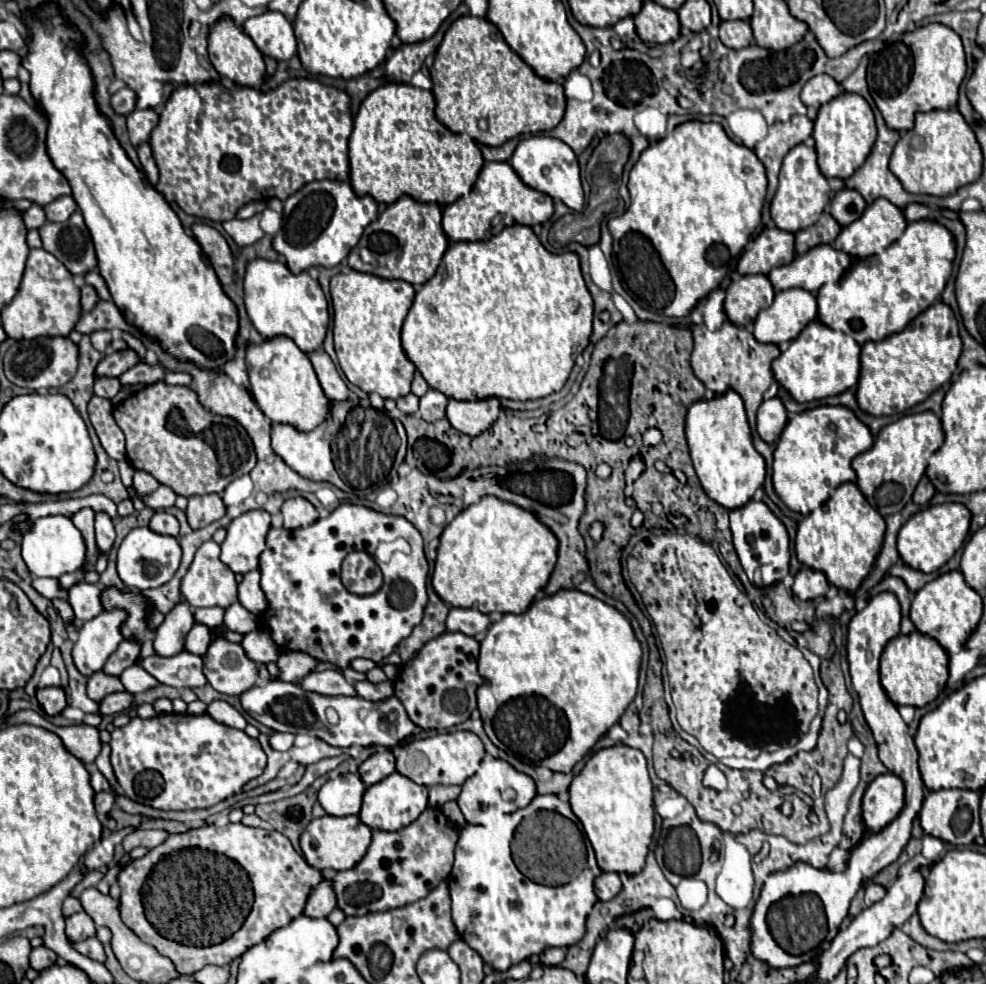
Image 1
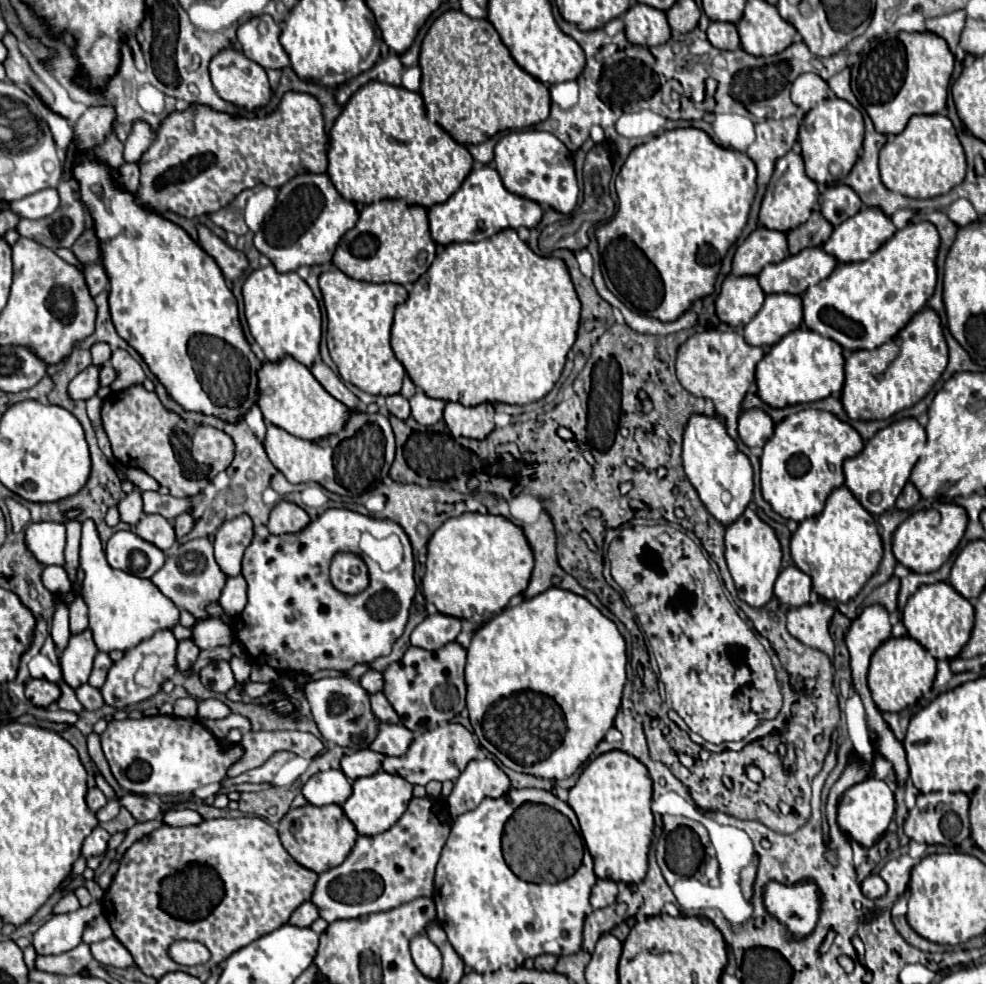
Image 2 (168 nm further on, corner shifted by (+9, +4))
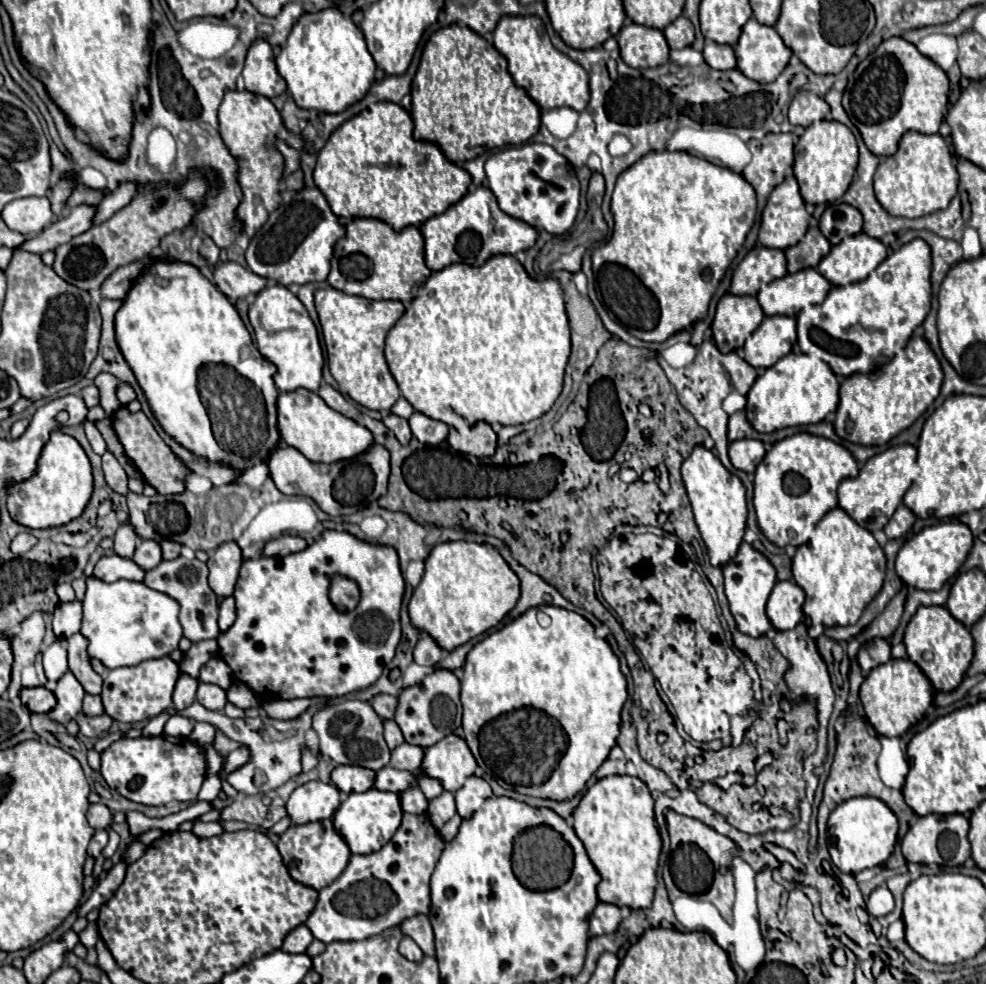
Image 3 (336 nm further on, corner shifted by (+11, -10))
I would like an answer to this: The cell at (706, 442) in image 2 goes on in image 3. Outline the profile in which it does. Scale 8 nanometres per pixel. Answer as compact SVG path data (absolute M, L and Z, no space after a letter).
M696 447L692 455L682 463L682 477L686 491L694 509L694 519L700 529L702 541L708 549L710 563L714 567L724 567L736 553L746 529L746 489L738 477L724 469L712 451L706 447Z

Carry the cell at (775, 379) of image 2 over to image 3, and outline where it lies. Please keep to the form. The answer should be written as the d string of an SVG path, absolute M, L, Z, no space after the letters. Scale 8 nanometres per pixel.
M794 349L776 365L760 371L746 395L746 417L758 433L772 433L784 427L798 427L824 421L838 407L838 379L830 367L816 357Z

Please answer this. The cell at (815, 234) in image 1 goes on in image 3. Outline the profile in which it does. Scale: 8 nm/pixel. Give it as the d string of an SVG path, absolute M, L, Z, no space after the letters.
M818 227L808 229L808 233L804 235L804 239L798 245L788 247L784 251L786 253L786 259L788 259L788 273L796 273L796 271L806 269L806 267L818 267L820 259L824 255L828 255L830 247L832 245L820 233Z

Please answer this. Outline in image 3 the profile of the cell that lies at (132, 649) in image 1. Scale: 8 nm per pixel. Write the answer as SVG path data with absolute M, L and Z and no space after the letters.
M86 695L86 697L84 697L84 705L82 705L82 713L88 715L88 717L102 715L102 713L104 713L104 707L102 707L100 697L98 697L98 695Z

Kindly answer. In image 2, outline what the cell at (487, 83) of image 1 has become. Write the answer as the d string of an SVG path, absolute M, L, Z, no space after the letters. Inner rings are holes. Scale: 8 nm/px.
M454 9L442 13L422 41L420 69L420 95L428 121L438 123L462 145L482 143L502 129L532 127L550 115L548 87L516 65L488 19L472 19ZM478 43L486 43L486 49L494 55L494 61L484 69L474 67Z

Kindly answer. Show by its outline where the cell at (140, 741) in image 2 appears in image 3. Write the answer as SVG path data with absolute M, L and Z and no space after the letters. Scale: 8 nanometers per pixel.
M188 737L118 739L102 753L102 777L110 789L136 803L168 805L170 801L194 801L206 777L206 757L204 749Z

